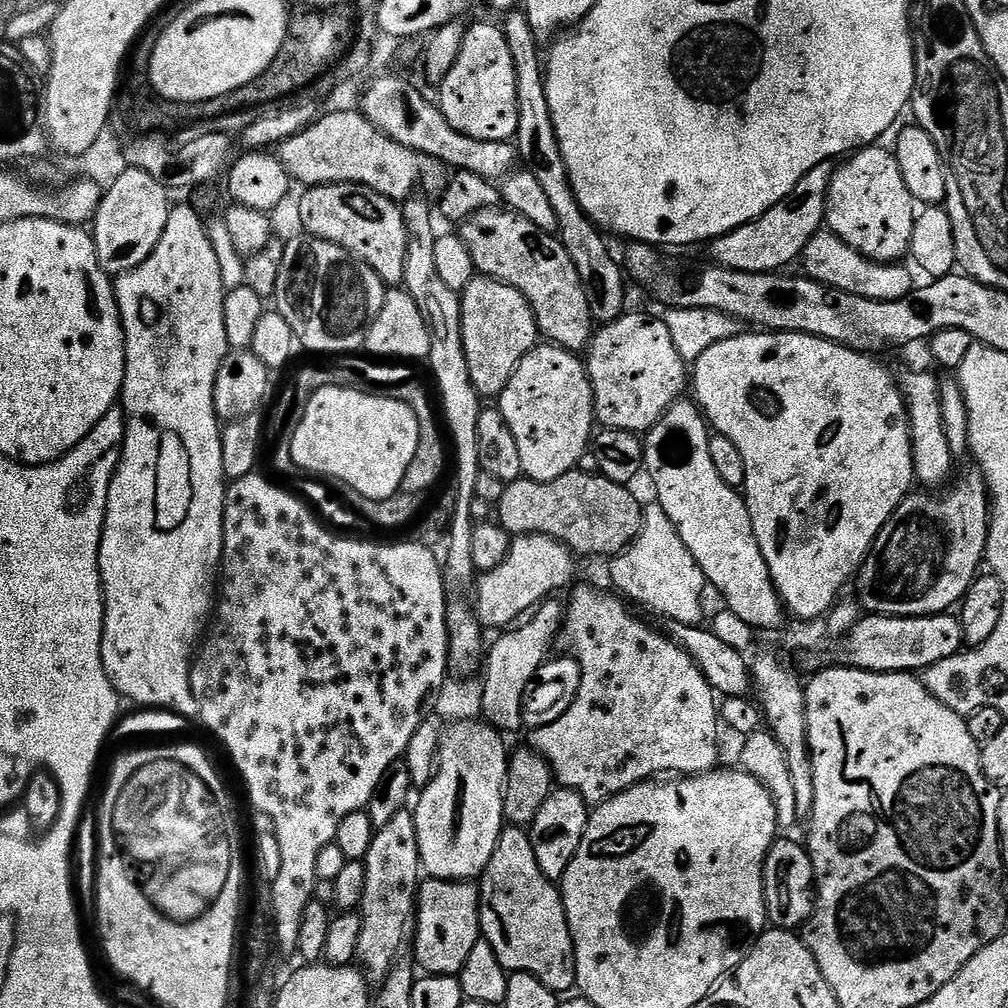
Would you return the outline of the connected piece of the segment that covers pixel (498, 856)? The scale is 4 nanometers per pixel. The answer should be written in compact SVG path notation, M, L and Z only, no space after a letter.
M506 826L500 831L498 846L486 866L483 876L479 877L480 889L480 930L483 939L494 946L498 962L508 969L509 973L525 972L538 979L557 994L573 991L576 988L576 955L570 926L564 909L564 898L561 889L538 870L534 859L534 846L530 846L527 831L520 826Z

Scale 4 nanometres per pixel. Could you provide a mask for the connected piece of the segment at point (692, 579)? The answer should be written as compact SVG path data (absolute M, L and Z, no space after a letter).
M645 503L642 511L644 521L635 540L617 556L611 557L609 564L612 565L608 568L612 575L611 587L633 605L641 604L665 616L665 621L673 624L700 624L704 616L706 581L698 562L694 562L694 554L686 550L686 542L678 538L674 522L666 518L666 510L662 510L659 503Z

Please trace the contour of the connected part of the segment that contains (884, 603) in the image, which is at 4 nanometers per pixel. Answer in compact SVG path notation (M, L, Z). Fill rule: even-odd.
M979 471L966 473L954 484L939 494L913 491L884 523L854 580L865 613L938 616L964 599L986 560L990 501L988 485Z

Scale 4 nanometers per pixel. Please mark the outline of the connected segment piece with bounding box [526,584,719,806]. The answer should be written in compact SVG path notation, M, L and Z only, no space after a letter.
M588 584L582 585L581 588L575 588L571 589L572 597L566 600L566 607L563 609L562 640L564 638L564 644L569 648L567 651L581 668L581 685L578 686L573 704L557 721L552 721L540 729L534 729L527 733L527 747L538 753L542 759L547 760L555 783L559 787L572 788L589 806L604 804L610 797L625 792L627 788L633 788L635 784L642 784L653 778L663 777L665 774L679 774L681 777L685 777L698 776L702 772L713 771L717 767L719 758L718 731L716 732L718 696L713 692L710 682L706 682L702 670L698 670L695 662L676 645L675 640L669 638L663 631L655 632L650 625L643 624L636 616L631 616L628 613L629 605L619 595L613 594L611 591L608 591L609 593L599 592L598 589L591 588Z

